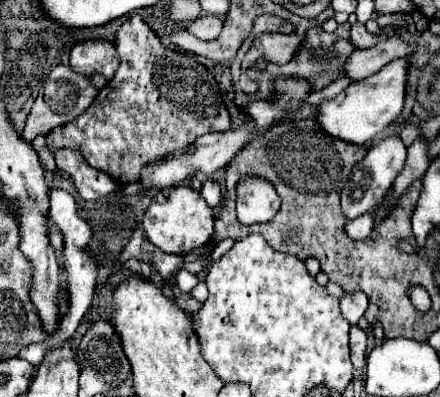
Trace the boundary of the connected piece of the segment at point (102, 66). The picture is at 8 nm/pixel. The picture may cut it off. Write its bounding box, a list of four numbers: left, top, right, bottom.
[71,39,119,81]

